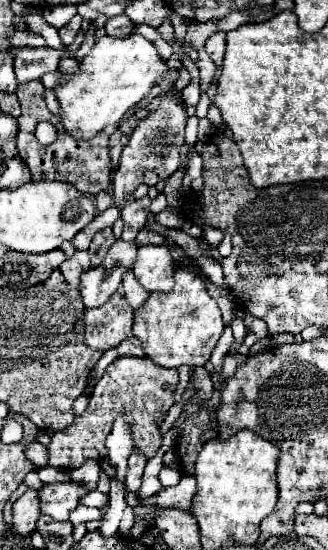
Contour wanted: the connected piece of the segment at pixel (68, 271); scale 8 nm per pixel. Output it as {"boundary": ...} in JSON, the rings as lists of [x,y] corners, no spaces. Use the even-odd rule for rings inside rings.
{"boundary":[[[77,250],[73,256],[69,256],[61,266],[61,274],[65,276],[65,280],[73,286],[73,288],[79,288],[79,278],[81,274],[91,268],[91,262],[89,262],[89,252],[87,250]]]}

